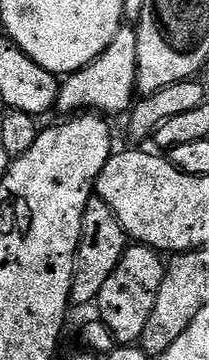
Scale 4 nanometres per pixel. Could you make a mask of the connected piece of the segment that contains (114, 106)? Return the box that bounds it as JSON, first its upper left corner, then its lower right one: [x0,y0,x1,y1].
[55,23,137,115]

